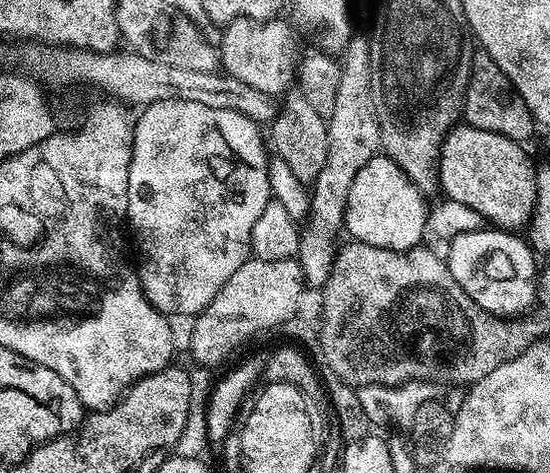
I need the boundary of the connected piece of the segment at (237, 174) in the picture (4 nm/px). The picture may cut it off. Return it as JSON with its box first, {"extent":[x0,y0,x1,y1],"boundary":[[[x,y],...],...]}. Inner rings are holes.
{"extent":[126,95,272,318],"boundary":[[[166,95],[161,99],[154,99],[150,106],[141,114],[137,114],[134,122],[134,142],[132,143],[132,163],[128,167],[128,207],[126,208],[126,221],[128,229],[134,232],[134,245],[138,248],[138,261],[136,260],[136,272],[142,290],[152,307],[156,307],[162,313],[178,317],[193,318],[216,299],[218,292],[232,279],[235,273],[245,261],[251,260],[250,244],[252,243],[252,227],[254,218],[264,212],[264,207],[272,199],[269,185],[268,145],[262,142],[262,133],[258,125],[246,113],[238,109],[221,109],[218,105],[205,105],[205,100],[191,99],[186,95]]]}

